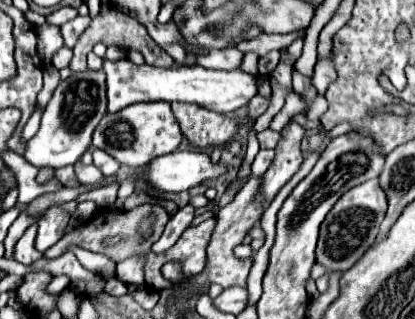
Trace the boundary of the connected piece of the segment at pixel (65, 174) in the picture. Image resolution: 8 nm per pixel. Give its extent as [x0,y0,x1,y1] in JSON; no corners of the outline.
[55,166,81,188]

